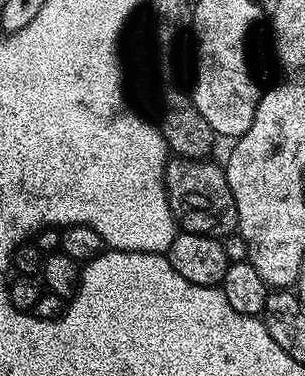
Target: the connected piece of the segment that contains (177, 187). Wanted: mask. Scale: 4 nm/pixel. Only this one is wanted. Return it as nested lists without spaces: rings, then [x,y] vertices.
[[[173,157],[165,165],[165,192],[169,198],[169,212],[177,220],[178,228],[190,235],[224,237],[237,231],[235,197],[227,185],[224,166],[209,163],[208,158],[182,159]]]

